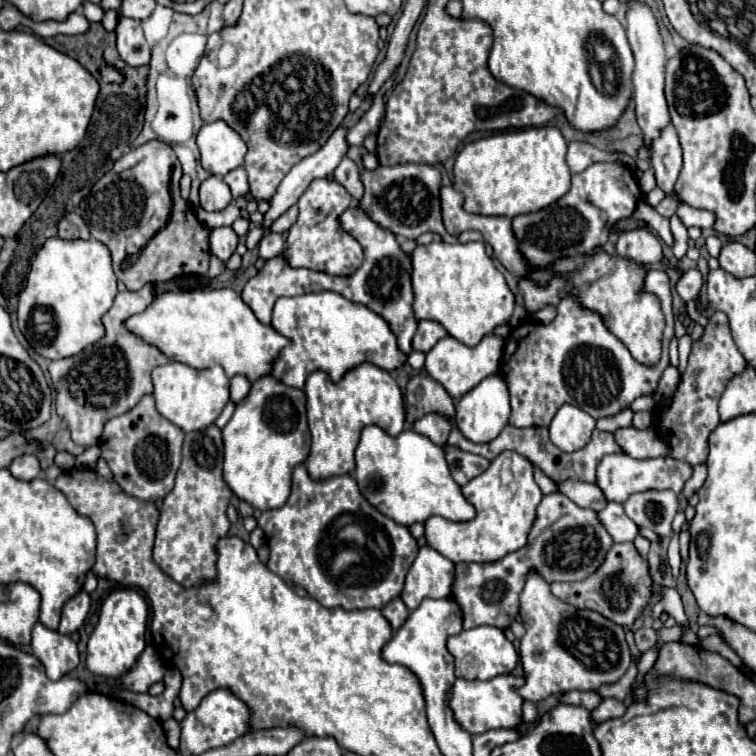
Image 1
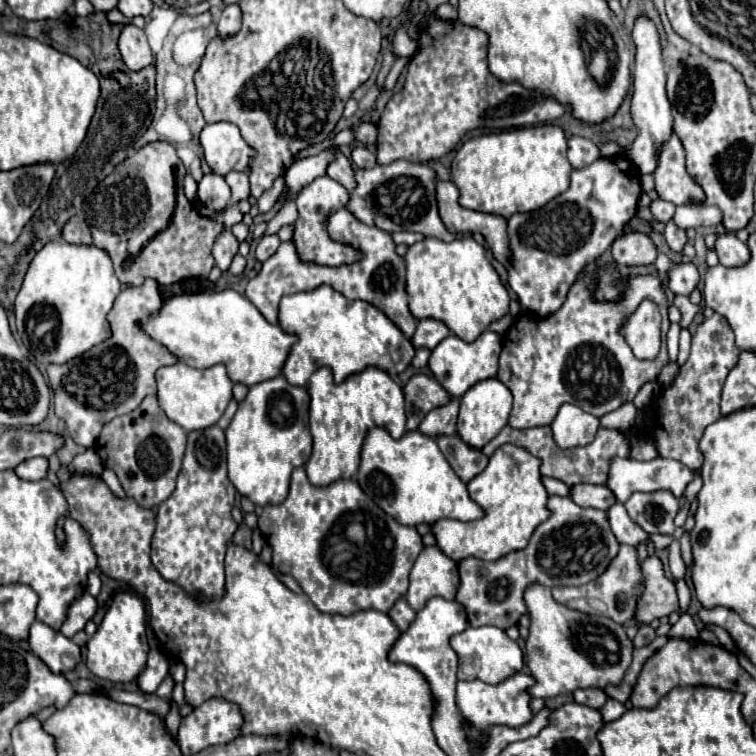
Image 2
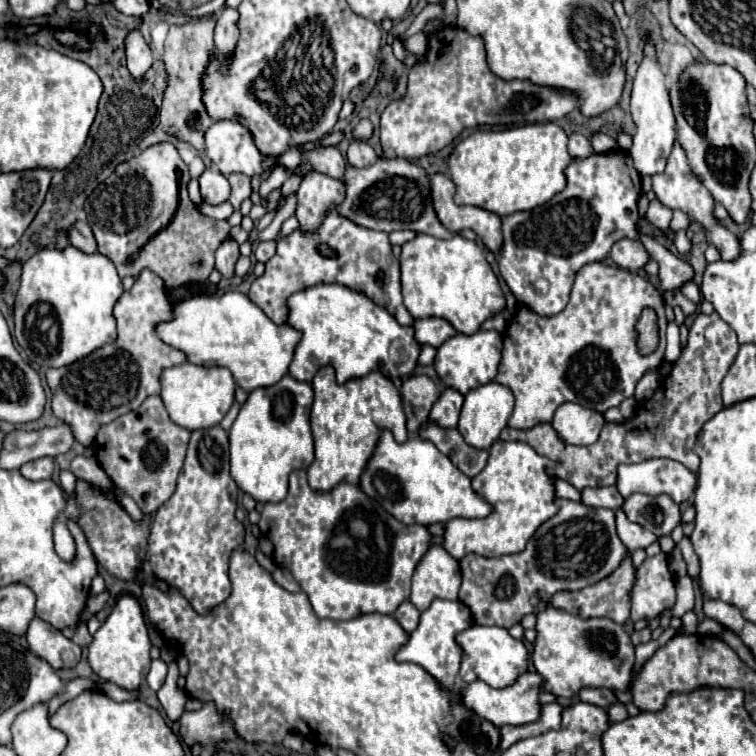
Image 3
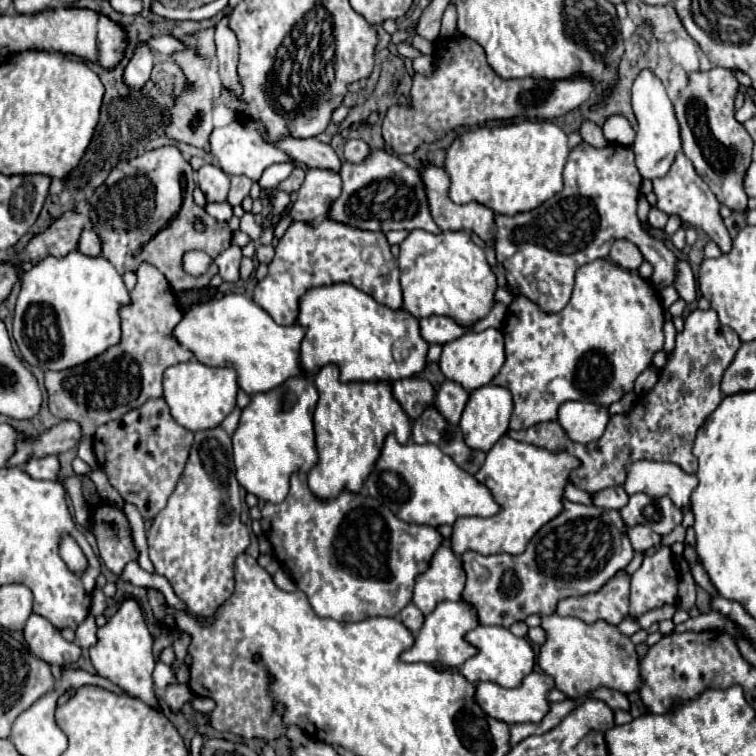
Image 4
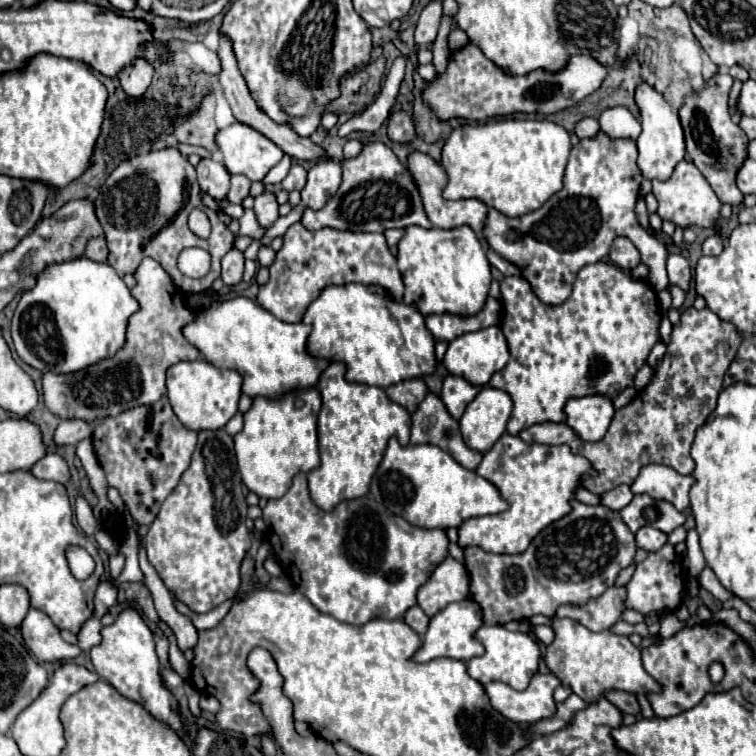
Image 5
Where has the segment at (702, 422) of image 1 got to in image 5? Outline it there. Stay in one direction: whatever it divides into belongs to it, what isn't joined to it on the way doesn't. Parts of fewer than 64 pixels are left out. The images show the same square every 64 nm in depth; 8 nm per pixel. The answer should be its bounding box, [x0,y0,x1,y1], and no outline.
[520,308,742,494]

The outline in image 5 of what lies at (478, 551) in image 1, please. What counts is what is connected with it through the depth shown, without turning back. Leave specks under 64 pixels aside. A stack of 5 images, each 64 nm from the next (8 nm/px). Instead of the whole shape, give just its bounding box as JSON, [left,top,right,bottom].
[460,434,598,554]

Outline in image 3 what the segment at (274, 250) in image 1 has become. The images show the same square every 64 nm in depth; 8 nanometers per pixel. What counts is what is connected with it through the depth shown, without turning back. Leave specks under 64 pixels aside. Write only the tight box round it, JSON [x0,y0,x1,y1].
[254,240,276,262]

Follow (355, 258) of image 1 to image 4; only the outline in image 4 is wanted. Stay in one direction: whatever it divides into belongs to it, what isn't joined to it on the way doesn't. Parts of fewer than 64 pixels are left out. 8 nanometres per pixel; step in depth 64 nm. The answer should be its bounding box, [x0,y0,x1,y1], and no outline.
[274,168,342,238]

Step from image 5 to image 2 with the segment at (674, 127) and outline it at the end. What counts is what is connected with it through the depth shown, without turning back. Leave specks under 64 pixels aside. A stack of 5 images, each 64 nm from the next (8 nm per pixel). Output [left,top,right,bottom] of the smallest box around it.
[628,18,674,174]

